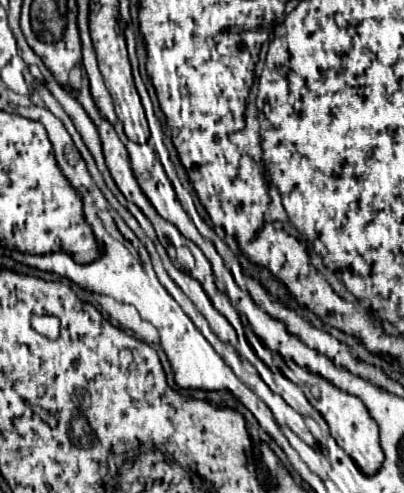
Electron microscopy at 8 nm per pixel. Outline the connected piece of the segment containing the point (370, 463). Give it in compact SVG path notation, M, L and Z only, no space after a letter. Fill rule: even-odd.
M286 367L284 375L294 381L298 387L304 389L306 399L312 403L314 409L320 411L320 415L324 417L324 421L330 427L330 435L336 439L336 443L356 461L356 465L360 467L360 471L364 475L376 475L384 463L384 451L380 447L380 439L378 439L378 425L376 421L368 415L366 407L362 405L362 401L354 395L348 395L340 389L336 389L332 383L328 383L322 377L316 377L312 373L308 373L302 367Z

